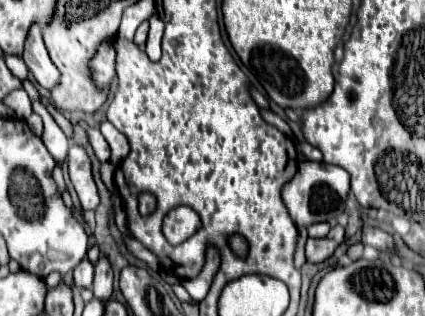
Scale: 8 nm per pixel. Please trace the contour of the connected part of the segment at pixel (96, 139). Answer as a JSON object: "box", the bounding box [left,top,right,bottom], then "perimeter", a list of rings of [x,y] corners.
{"box":[84,125,110,163],"perimeter":[[[84,125],[84,127],[86,127],[86,131],[88,131],[88,137],[90,137],[90,143],[92,143],[94,151],[96,151],[98,161],[100,161],[100,163],[110,161],[110,147],[108,147],[106,139],[102,137],[102,133],[100,133],[98,129],[94,129],[94,127],[88,127],[88,125]]]}

